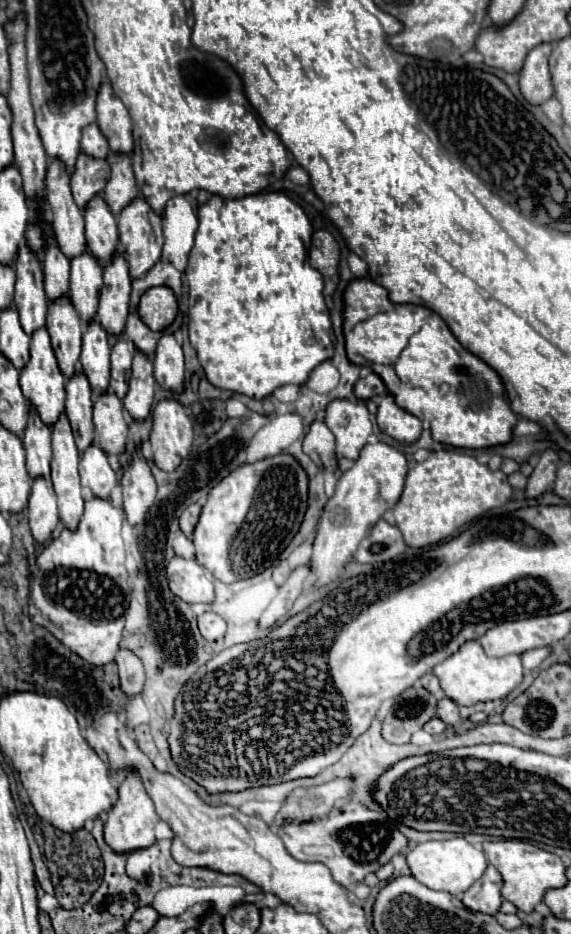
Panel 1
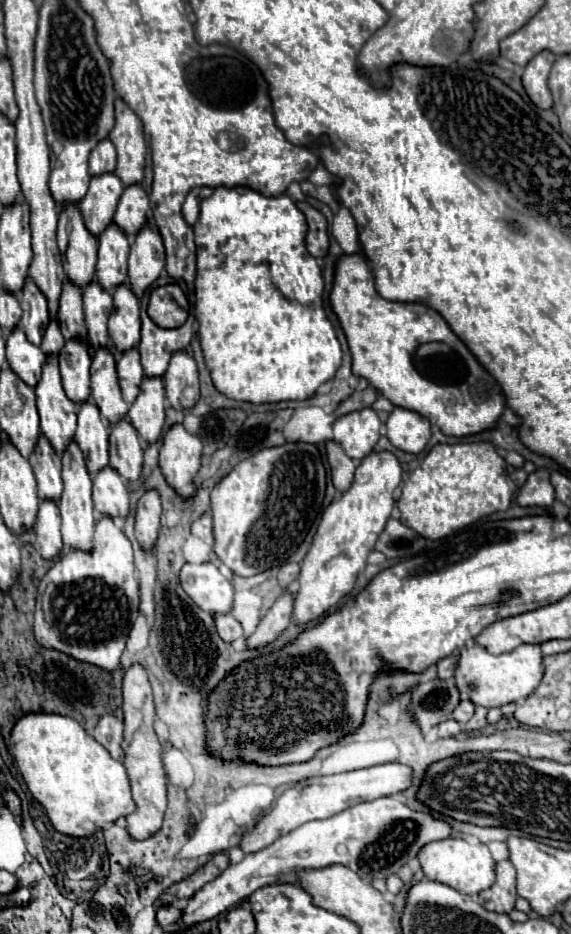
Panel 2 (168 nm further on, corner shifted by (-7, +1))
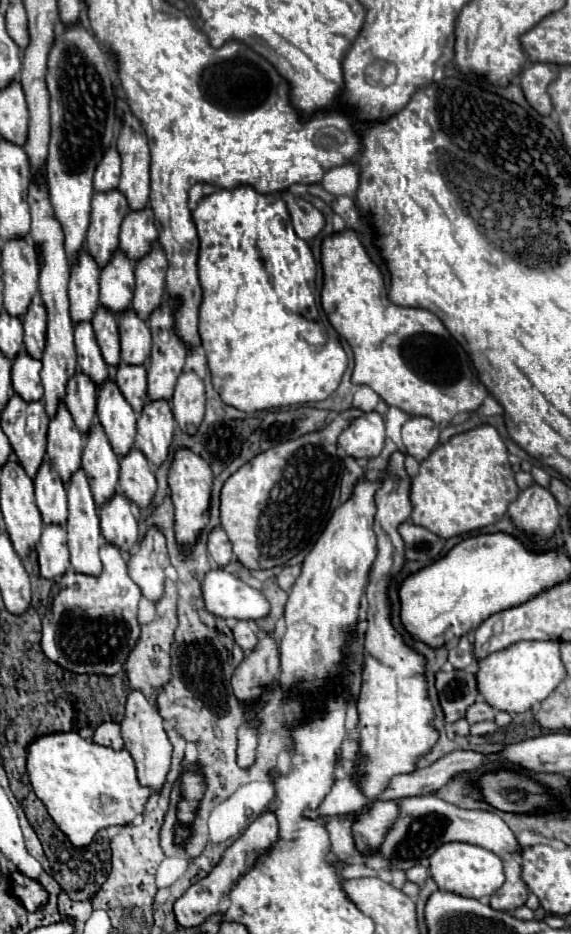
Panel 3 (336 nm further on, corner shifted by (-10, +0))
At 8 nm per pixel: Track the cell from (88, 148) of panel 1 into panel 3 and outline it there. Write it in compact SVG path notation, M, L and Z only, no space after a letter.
M109 149L101 163L97 165L95 177L93 177L93 189L95 191L111 191L111 187L119 185L119 175L121 175L121 159L115 149Z

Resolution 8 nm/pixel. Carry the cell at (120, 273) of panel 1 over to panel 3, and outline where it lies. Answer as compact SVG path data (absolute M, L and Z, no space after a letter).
M127 309L125 313L119 315L119 335L121 335L121 363L127 365L145 363L151 353L151 331L133 309Z

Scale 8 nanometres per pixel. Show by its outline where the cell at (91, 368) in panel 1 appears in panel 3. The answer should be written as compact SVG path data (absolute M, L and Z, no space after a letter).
M107 381L99 387L97 419L103 425L103 431L113 451L119 457L125 457L135 445L137 415L131 409L131 405L123 399L119 387L113 381Z

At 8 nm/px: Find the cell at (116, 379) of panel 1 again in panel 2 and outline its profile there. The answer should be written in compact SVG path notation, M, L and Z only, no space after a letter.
M130 348L122 354L122 358L116 364L118 378L120 378L120 390L126 404L132 404L140 392L140 382L144 378L144 370L140 364L140 354L136 348Z

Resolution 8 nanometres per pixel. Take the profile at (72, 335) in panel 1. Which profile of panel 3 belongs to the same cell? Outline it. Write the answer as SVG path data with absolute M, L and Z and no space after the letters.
M75 373L67 383L65 407L83 435L87 435L95 423L95 403L97 403L95 383L87 375Z

